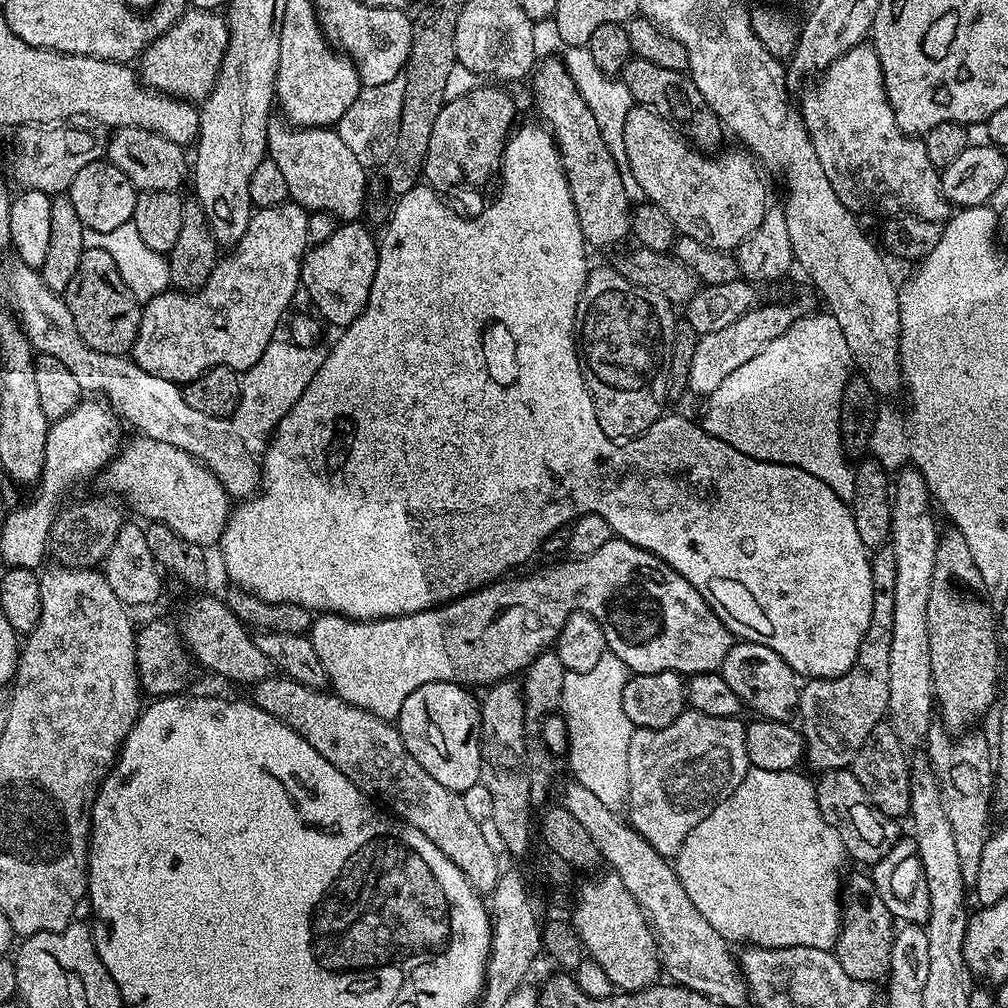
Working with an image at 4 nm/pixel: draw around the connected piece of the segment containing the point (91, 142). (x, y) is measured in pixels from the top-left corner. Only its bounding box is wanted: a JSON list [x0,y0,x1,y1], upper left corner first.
[12,124,106,196]

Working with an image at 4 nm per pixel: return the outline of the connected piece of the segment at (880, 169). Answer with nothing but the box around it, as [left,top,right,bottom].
[798,42,950,221]

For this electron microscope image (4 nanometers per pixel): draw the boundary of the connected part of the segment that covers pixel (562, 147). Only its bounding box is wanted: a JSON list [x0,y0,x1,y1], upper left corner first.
[530,58,632,249]

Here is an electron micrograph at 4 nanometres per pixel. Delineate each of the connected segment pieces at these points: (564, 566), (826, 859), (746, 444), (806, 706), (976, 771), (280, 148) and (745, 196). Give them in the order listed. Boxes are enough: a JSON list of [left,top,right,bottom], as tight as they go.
[[310,538,734,722],[678,767,846,948],[702,314,854,502],[797,545,897,772],[927,723,994,885],[267,118,370,222],[625,106,770,250]]

